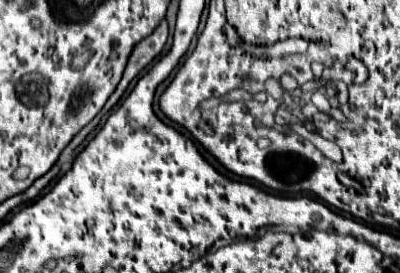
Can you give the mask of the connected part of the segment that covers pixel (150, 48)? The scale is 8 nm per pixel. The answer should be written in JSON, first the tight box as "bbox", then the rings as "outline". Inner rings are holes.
{"bbox":[85,21,167,127],"outline":[[[161,21],[161,23],[155,27],[155,31],[153,31],[151,35],[147,35],[143,41],[139,41],[139,43],[133,47],[133,53],[131,53],[131,57],[129,57],[129,61],[127,61],[127,67],[125,67],[125,71],[123,71],[123,77],[121,77],[119,85],[117,85],[116,90],[109,97],[103,109],[85,127],[89,127],[95,119],[99,119],[100,123],[102,117],[107,114],[114,105],[118,104],[127,89],[127,85],[129,85],[129,81],[131,81],[133,77],[137,77],[139,71],[145,69],[155,57],[159,57],[159,53],[161,53],[163,47],[165,47],[165,41],[167,41],[167,21]]]}

